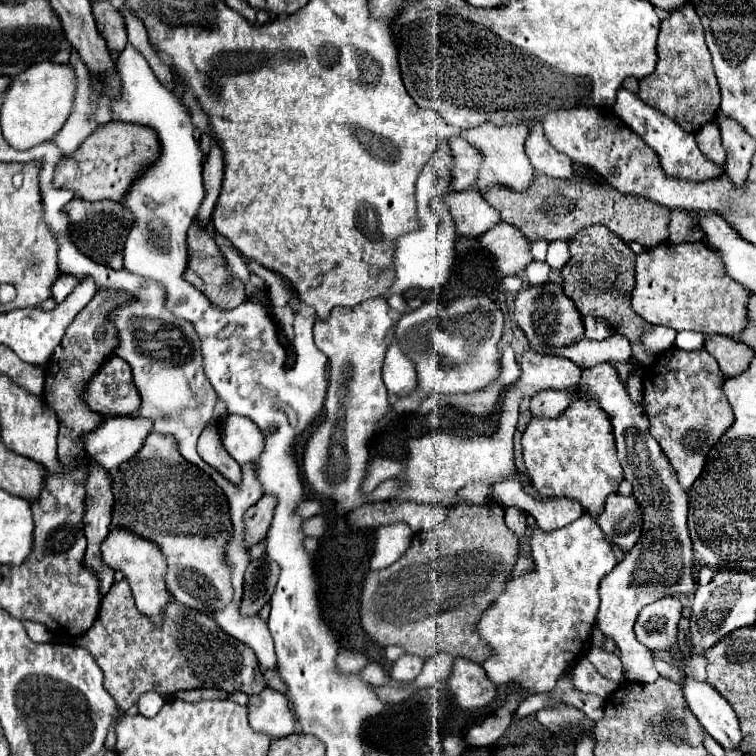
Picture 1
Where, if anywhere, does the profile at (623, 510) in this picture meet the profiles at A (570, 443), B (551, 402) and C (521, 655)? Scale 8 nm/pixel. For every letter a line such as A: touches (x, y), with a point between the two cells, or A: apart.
A: touches (604, 503)
B: apart
C: touches (603, 532)

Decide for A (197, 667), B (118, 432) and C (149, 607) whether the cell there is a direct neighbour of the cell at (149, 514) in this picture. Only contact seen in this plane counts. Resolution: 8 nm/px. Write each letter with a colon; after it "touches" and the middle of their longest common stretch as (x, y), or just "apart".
A: touches (192, 607)
B: touches (133, 456)
C: touches (157, 547)

